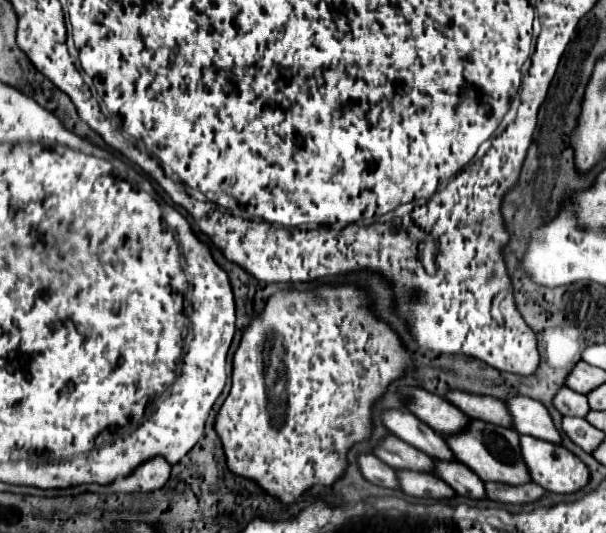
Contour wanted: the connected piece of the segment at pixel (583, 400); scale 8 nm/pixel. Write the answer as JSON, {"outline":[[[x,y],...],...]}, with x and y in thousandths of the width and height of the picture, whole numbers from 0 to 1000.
{"outline":[[[929,726],[916,749],[913,749],[916,764],[922,767],[926,779],[939,779],[939,782],[965,782],[965,775],[972,775],[972,756],[969,745],[959,737],[949,737],[939,726]]]}

